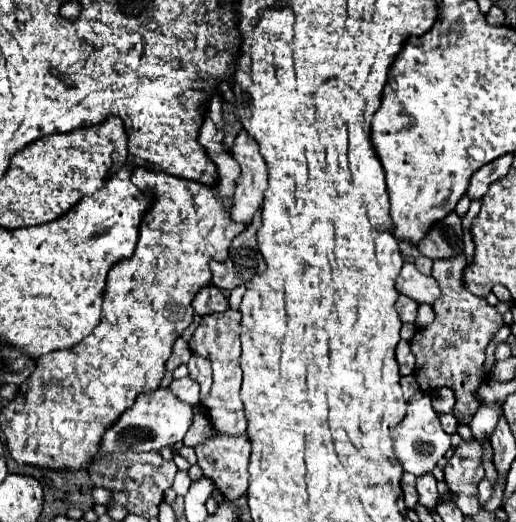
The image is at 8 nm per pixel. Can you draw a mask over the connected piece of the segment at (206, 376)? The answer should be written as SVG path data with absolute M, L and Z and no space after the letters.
M192 355L186 365L188 365L188 371L190 371L190 377L192 377L194 381L198 381L200 387L202 387L200 395L202 395L202 397L208 395L210 385L212 385L212 367L210 367L208 359L198 357L198 355Z

